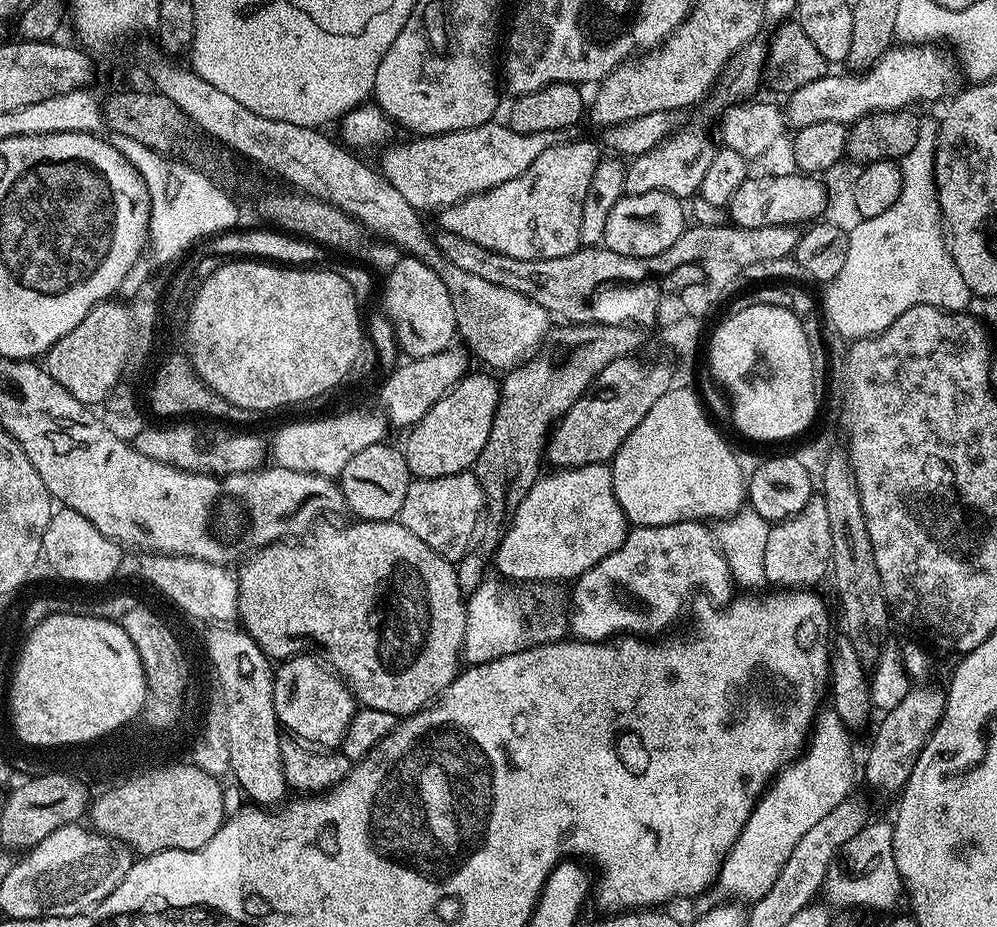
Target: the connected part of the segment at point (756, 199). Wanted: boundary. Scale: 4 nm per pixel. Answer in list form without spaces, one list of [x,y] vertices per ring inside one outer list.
[[[795,174],[796,176],[756,176],[748,179],[734,190],[734,196],[726,205],[731,223],[737,228],[757,228],[763,224],[791,224],[801,222],[807,216],[820,218],[828,204],[828,192],[824,189],[823,179],[812,174]]]

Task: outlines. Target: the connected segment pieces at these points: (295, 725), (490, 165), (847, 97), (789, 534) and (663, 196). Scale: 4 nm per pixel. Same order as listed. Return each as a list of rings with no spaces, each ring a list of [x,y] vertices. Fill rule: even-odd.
[[[297,654],[281,663],[272,678],[272,701],[276,722],[285,733],[320,750],[339,749],[354,718],[358,701],[347,684],[312,656]]]
[[[489,122],[477,128],[467,128],[457,132],[443,132],[440,136],[426,136],[423,138],[412,138],[409,144],[396,144],[392,142],[383,149],[384,157],[381,158],[378,168],[385,179],[394,186],[410,206],[417,210],[424,208],[436,208],[443,210],[460,200],[465,200],[468,196],[473,196],[479,192],[490,190],[502,182],[510,182],[510,178],[518,178],[542,154],[542,150],[550,150],[550,146],[555,144],[565,144],[570,138],[567,131],[555,132],[546,130],[538,134],[522,134],[509,128],[507,123]]]
[[[900,44],[884,51],[871,66],[863,70],[845,71],[845,76],[829,74],[818,78],[798,90],[787,93],[788,105],[783,105],[784,119],[789,129],[795,130],[814,126],[814,122],[838,122],[845,126],[851,126],[854,121],[868,116],[872,112],[898,112],[911,109],[912,104],[928,104],[931,100],[943,101],[951,97],[961,87],[961,73],[957,65],[944,52],[939,52],[939,47],[928,44]]]
[[[814,494],[788,520],[771,525],[766,545],[765,578],[769,585],[780,590],[804,590],[825,579],[832,559],[830,542],[830,514],[826,514],[823,495]]]
[[[647,192],[646,194],[627,194],[614,202],[610,218],[606,218],[603,247],[627,256],[653,256],[662,254],[684,233],[684,208],[681,197],[671,196],[669,192]]]

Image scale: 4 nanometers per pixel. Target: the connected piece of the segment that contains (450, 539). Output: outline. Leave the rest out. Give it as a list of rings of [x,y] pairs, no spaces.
[[[475,471],[446,474],[442,478],[413,479],[402,501],[402,510],[398,523],[406,526],[410,534],[422,538],[430,550],[442,558],[458,562],[469,555],[472,535],[476,532],[476,523],[480,520],[480,511],[484,508],[484,488],[475,476]]]

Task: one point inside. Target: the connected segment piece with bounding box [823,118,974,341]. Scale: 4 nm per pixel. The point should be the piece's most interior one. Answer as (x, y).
(897, 260)

